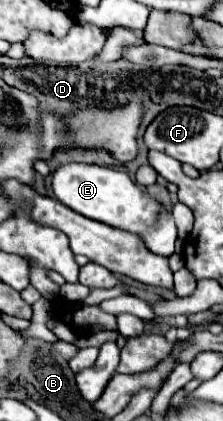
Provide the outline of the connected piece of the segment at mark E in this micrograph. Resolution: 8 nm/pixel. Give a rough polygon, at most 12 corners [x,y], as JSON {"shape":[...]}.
{"shape":[[65,163],[55,197],[173,255],[177,227],[125,171]]}

